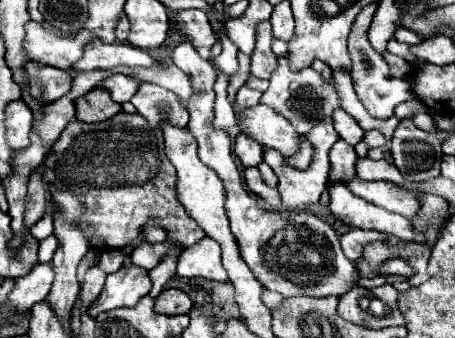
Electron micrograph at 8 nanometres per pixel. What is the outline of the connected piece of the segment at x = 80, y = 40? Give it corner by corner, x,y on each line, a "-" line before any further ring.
27,22
25,26
25,50
29,60
43,62
61,70
71,70
83,56
85,46
95,38
91,30
79,30
75,36
57,36
45,30
39,22

